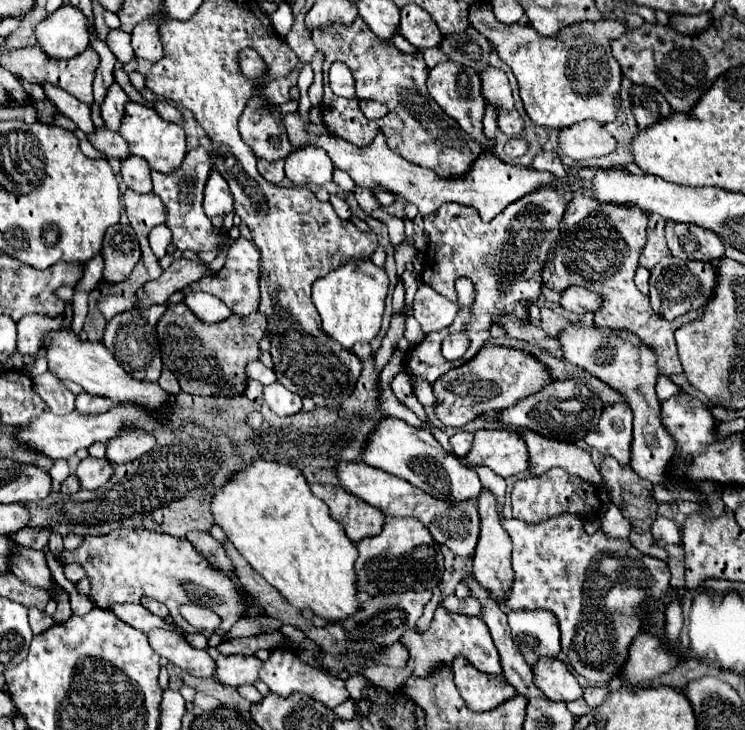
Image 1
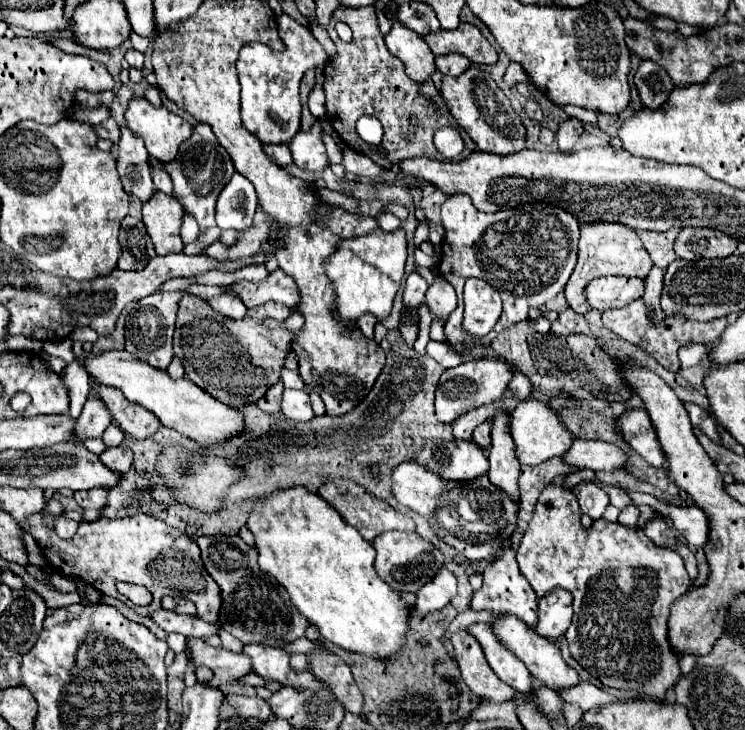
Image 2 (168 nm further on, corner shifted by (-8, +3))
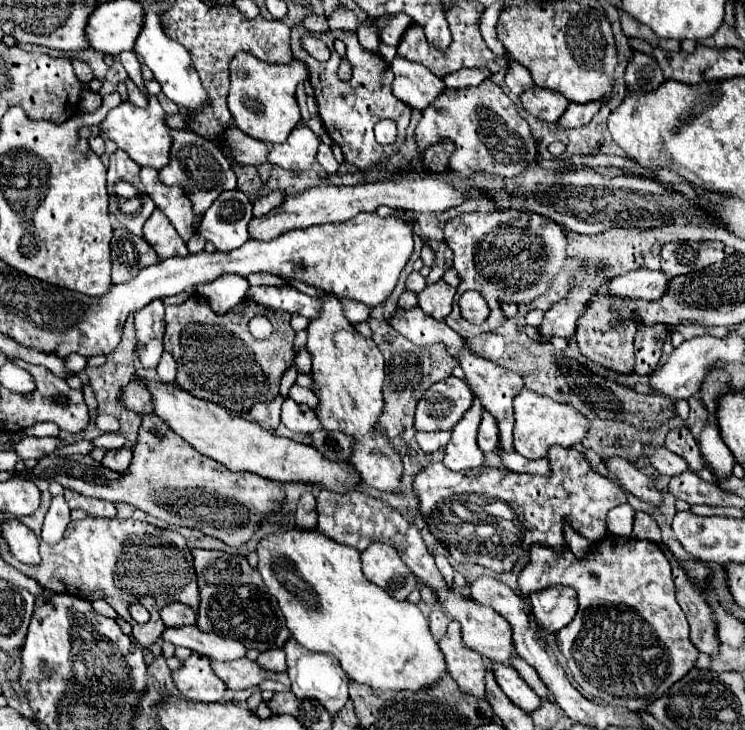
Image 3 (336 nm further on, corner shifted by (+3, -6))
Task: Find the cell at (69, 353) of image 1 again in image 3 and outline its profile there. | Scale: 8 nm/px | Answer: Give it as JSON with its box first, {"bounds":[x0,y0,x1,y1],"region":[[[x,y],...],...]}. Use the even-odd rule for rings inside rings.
{"bounds":[133,375,359,493],"region":[[[133,375],[133,381],[145,383],[145,389],[151,393],[153,413],[163,423],[167,423],[173,433],[177,433],[181,439],[193,445],[193,449],[197,449],[201,455],[219,461],[231,471],[249,471],[271,481],[317,483],[335,493],[353,491],[353,485],[359,481],[359,473],[351,465],[329,461],[321,457],[321,453],[317,453],[313,447],[297,443],[293,439],[277,437],[253,421],[227,413],[227,409],[221,405],[213,405],[209,401],[201,401],[185,393],[173,383],[167,385],[139,375]]]}

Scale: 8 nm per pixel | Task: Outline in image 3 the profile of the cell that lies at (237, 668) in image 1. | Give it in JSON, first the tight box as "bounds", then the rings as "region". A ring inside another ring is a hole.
{"bounds":[257,649,287,672],"region":[[[271,649],[271,651],[265,651],[257,657],[257,661],[263,669],[267,671],[284,672],[287,670],[286,654],[283,649]]]}

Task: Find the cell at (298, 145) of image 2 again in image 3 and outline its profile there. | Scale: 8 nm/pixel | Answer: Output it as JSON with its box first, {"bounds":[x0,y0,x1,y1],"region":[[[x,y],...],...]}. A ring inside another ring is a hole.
{"bounds":[269,127,319,171],"region":[[[297,127],[291,131],[285,143],[277,143],[271,147],[269,161],[289,171],[307,171],[315,163],[319,137],[313,135],[307,127]]]}

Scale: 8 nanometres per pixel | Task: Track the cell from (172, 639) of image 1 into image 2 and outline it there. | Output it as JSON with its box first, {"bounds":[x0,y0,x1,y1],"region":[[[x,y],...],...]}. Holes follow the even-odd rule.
{"bounds":[186,638,252,686],"region":[[[186,638],[186,644],[192,650],[192,660],[196,666],[212,668],[214,678],[208,682],[211,686],[238,682],[252,672],[252,662],[244,654],[236,654],[224,648],[212,648],[200,638]]]}

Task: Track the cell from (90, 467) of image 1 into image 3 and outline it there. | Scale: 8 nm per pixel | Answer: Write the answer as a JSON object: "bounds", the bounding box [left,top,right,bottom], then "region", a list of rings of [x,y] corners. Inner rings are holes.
{"bounds":[103,447,133,471],"region":[[[121,447],[121,449],[113,449],[113,451],[107,451],[107,455],[103,457],[103,465],[111,471],[125,471],[131,463],[131,457],[133,457],[133,451],[129,447]]]}

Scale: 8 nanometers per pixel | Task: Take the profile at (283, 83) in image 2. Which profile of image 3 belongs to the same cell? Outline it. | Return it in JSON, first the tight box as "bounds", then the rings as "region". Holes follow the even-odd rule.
{"bounds":[229,53,309,143],"region":[[[237,53],[229,66],[230,89],[229,111],[233,115],[233,123],[245,135],[263,141],[263,143],[281,143],[289,137],[297,121],[301,119],[299,107],[295,101],[297,83],[307,81],[309,73],[305,61],[293,57],[293,61],[283,65],[271,65],[259,61],[249,53]]]}

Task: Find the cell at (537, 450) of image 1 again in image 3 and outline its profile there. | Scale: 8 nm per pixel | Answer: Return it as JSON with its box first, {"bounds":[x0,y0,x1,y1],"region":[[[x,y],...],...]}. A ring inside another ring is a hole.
{"bounds":[605,457,661,505],"region":[[[607,457],[605,459],[607,471],[621,483],[621,487],[639,499],[651,503],[651,505],[661,505],[661,493],[657,491],[653,479],[639,471],[633,463],[629,463],[623,457]]]}

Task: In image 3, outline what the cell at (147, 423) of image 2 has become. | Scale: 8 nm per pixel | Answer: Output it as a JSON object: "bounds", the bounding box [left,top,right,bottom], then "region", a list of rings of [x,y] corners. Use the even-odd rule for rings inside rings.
{"bounds":[119,383,153,415],"region":[[[129,383],[127,387],[123,387],[123,393],[119,395],[119,403],[139,415],[149,415],[153,411],[151,407],[151,397],[147,393],[147,389],[139,387],[139,383]]]}

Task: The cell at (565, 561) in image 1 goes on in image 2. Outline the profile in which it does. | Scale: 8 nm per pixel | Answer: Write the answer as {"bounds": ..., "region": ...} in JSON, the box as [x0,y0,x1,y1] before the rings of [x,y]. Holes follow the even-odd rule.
{"bounds":[516,484,690,700],"region":[[[548,484],[534,510],[534,518],[522,538],[516,560],[522,576],[530,582],[536,596],[544,596],[556,586],[570,590],[574,615],[566,640],[574,660],[596,680],[608,688],[628,690],[644,698],[662,700],[666,690],[680,678],[680,654],[668,642],[668,618],[674,600],[690,590],[690,578],[678,552],[656,546],[642,528],[628,528],[618,522],[596,520],[592,528],[580,524],[582,510],[576,496],[560,486]]]}

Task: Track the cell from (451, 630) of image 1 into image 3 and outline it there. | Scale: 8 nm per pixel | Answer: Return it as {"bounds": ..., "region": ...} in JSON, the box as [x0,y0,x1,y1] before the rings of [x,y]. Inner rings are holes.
{"bounds":[491,663,541,713],"region":[[[491,663],[493,675],[497,685],[501,687],[501,691],[517,705],[521,707],[525,713],[531,713],[533,709],[539,707],[541,697],[519,677],[519,673],[513,667],[505,667],[501,663]]]}

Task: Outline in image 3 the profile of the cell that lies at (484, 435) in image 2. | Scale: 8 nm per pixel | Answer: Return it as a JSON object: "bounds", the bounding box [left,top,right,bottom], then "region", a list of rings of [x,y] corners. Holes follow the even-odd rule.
{"bounds":[477,413,497,453],"region":[[[489,413],[481,415],[477,445],[483,453],[489,453],[489,451],[497,449],[497,423],[493,421],[493,417],[489,417]]]}

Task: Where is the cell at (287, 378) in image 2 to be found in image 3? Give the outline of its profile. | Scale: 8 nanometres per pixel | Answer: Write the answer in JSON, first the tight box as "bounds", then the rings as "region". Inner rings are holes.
{"bounds":[289,385,317,409],"region":[[[293,385],[289,389],[289,399],[293,399],[297,405],[305,403],[311,409],[315,409],[315,405],[317,405],[317,397],[313,397],[313,391],[311,389],[305,389],[305,387],[299,387],[299,385]]]}

